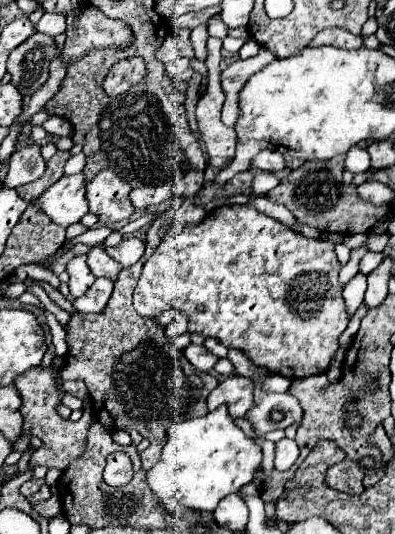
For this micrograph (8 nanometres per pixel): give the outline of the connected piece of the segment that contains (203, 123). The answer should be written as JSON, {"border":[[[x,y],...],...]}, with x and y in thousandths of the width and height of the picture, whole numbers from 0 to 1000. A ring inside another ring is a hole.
{"border":[[[527,71],[527,105],[519,112],[527,133],[527,167],[496,197],[496,230],[501,230],[501,249],[506,249],[511,268],[522,272],[527,290],[587,298],[597,283],[597,268],[603,268],[597,245],[577,242],[557,227],[557,204],[567,193],[567,170],[557,159],[559,92],[559,73]]]}

